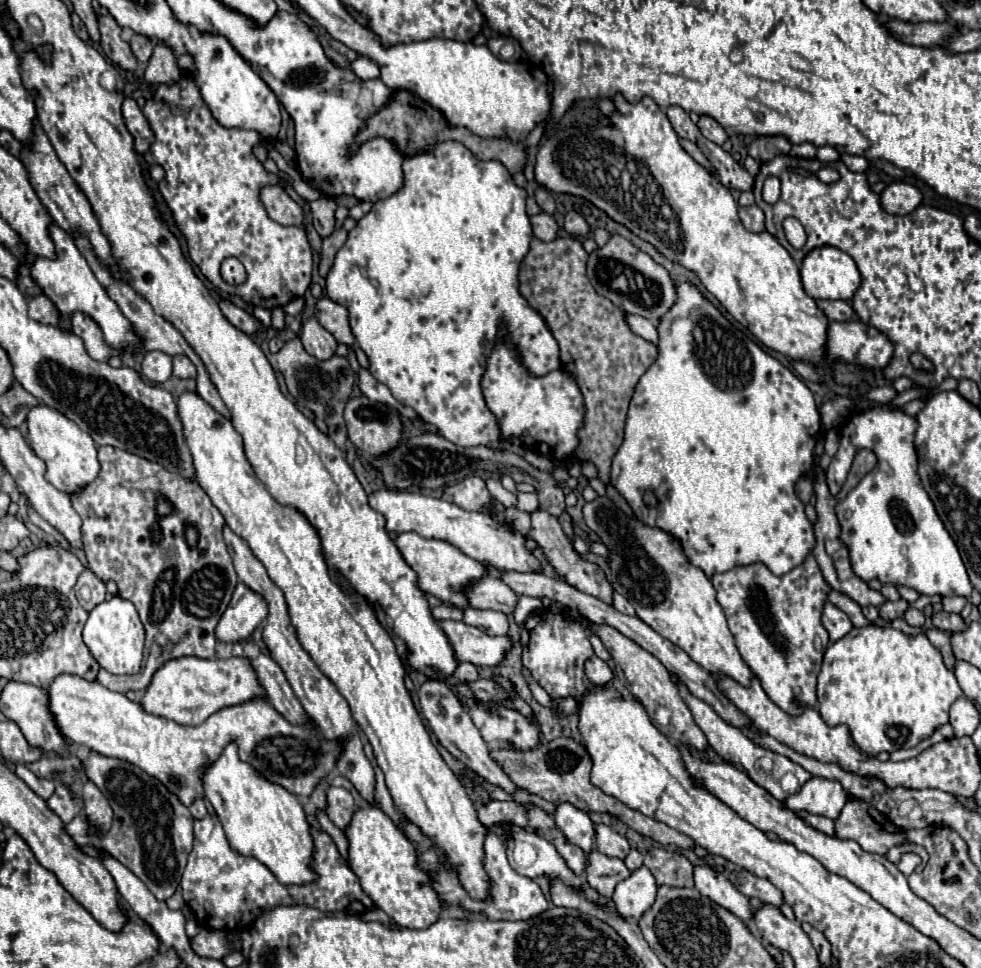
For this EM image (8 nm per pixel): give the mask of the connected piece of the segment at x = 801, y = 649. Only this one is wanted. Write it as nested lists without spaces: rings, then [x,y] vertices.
[[[808,554],[800,566],[792,568],[784,576],[774,576],[764,564],[750,564],[736,566],[722,574],[714,574],[712,584],[716,590],[716,600],[728,618],[728,626],[736,640],[736,646],[744,662],[750,666],[752,674],[760,680],[764,692],[768,692],[768,696],[790,716],[804,712],[804,708],[814,708],[816,676],[820,672],[822,656],[828,646],[828,632],[822,626],[820,616],[826,602],[826,594],[830,592],[830,586],[822,578],[814,556]]]

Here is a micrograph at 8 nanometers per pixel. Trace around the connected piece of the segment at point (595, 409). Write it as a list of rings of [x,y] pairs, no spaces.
[[[560,236],[552,242],[542,242],[534,238],[530,252],[520,266],[520,292],[530,302],[530,306],[544,316],[552,336],[560,346],[562,370],[576,380],[584,396],[586,412],[584,412],[584,424],[578,430],[580,444],[576,446],[574,456],[580,462],[592,462],[598,468],[598,480],[602,484],[610,484],[610,464],[612,464],[612,456],[616,454],[616,450],[624,440],[624,420],[628,414],[630,398],[634,394],[640,376],[658,358],[658,346],[636,336],[626,322],[626,312],[616,308],[608,298],[600,296],[592,288],[586,276],[586,262],[588,262],[588,252],[582,248],[582,242],[576,238]]]

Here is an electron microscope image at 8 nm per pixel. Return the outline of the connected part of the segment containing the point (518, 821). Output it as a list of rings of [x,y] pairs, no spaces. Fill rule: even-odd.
[[[492,800],[488,806],[478,808],[478,818],[484,826],[492,826],[492,824],[498,824],[498,822],[510,822],[510,824],[516,824],[516,826],[530,830],[528,824],[526,824],[524,810],[526,810],[524,804],[518,804],[514,800],[508,800],[508,802]]]

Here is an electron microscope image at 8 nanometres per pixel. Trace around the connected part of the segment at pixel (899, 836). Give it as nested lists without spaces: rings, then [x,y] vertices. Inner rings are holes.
[[[848,800],[834,824],[836,836],[856,840],[870,854],[884,856],[892,846],[906,842],[904,832],[864,800]]]

